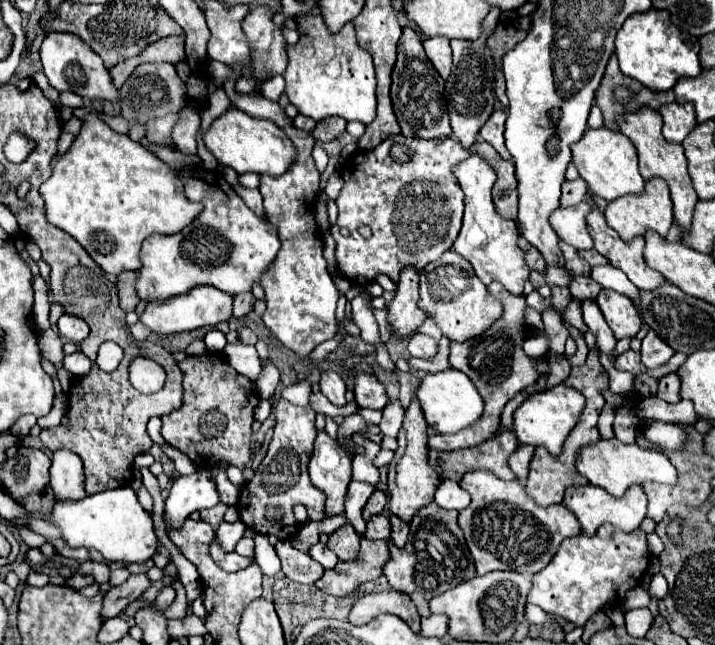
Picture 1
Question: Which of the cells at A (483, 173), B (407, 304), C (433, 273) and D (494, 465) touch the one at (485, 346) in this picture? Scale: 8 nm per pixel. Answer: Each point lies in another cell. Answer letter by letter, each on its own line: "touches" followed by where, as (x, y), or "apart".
A: touches (505, 288)
B: apart
C: touches (492, 324)
D: touches (465, 447)

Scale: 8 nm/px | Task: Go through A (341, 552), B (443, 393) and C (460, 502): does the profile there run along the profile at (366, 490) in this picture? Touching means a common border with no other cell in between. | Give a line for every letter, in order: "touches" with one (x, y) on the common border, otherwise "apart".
A: touches (354, 529)
B: apart
C: apart

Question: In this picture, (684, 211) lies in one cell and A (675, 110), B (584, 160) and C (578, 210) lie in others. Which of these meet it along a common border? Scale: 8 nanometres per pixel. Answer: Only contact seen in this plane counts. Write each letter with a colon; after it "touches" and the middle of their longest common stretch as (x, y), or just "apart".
A: touches (663, 134)
B: touches (637, 153)
C: apart

